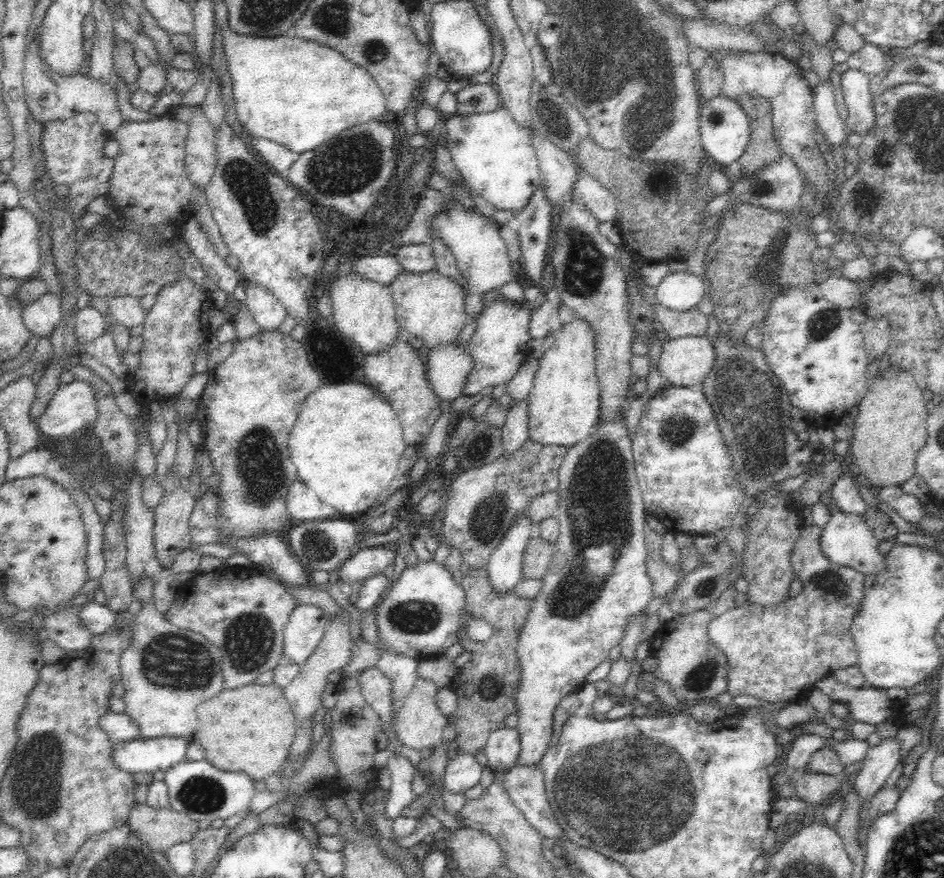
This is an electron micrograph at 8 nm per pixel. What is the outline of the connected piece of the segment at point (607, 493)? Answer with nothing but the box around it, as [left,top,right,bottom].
[517,418,652,764]

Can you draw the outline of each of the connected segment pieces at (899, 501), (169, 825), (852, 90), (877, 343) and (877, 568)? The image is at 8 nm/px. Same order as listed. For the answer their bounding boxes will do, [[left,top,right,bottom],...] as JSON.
[[876,485,925,524],[122,803,200,857],[840,68,874,137],[861,316,891,359],[819,512,887,575]]

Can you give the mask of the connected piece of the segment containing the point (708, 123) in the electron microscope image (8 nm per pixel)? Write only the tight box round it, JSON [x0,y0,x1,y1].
[699,94,750,166]

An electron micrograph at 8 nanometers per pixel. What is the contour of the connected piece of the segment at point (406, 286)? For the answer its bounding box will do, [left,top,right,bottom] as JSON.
[388,269,469,356]

